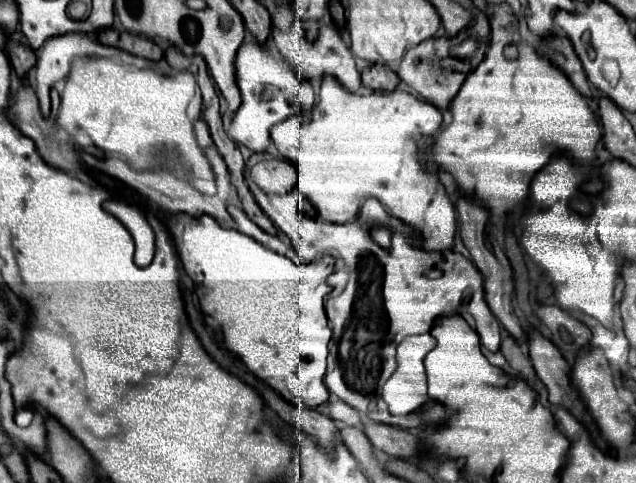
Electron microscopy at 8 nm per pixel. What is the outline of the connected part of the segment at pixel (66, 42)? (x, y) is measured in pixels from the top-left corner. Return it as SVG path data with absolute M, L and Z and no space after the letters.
M68 32L62 36L52 36L38 50L36 62L36 94L44 116L50 112L50 88L68 76L70 64L78 56L110 56L116 50L102 46L98 40L82 32Z

